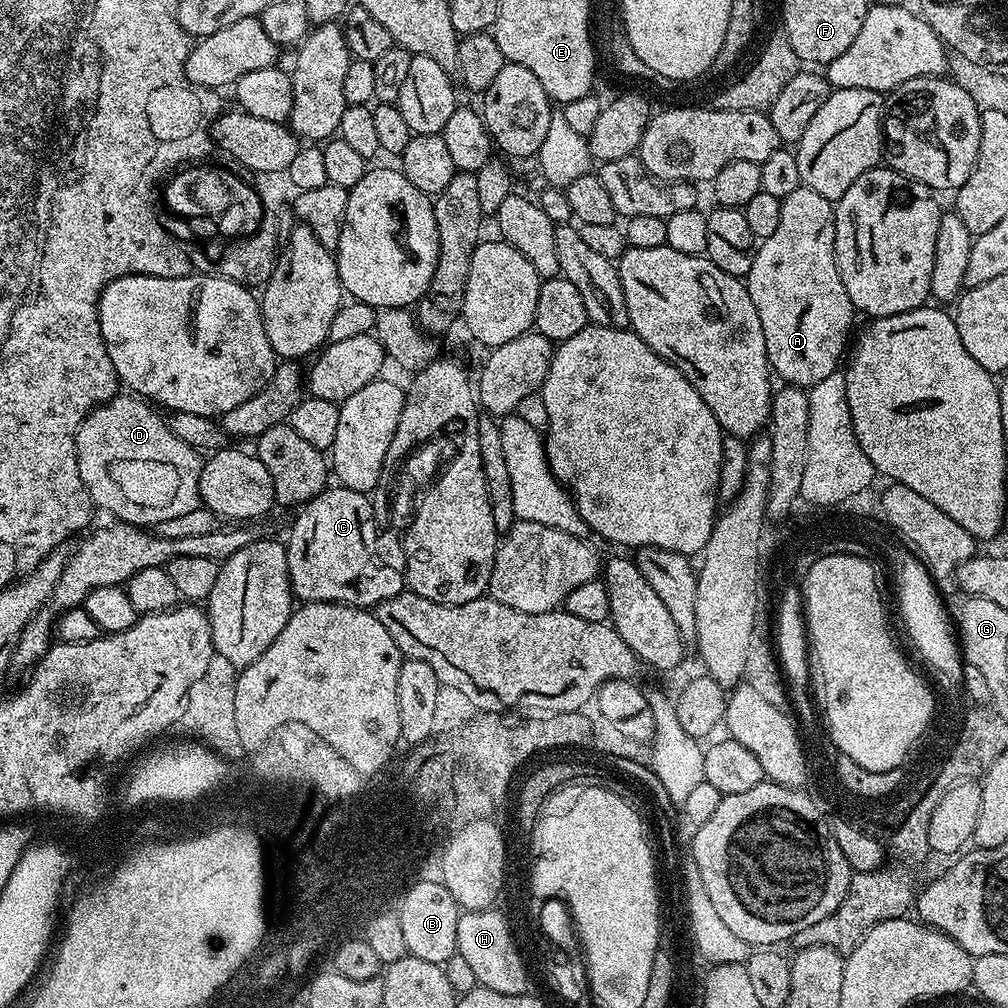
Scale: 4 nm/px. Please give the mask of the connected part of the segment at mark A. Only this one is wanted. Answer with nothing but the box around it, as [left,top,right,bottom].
[746,186,854,390]

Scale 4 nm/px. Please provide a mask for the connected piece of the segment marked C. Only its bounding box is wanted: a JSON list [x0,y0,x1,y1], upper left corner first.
[286,486,405,610]

